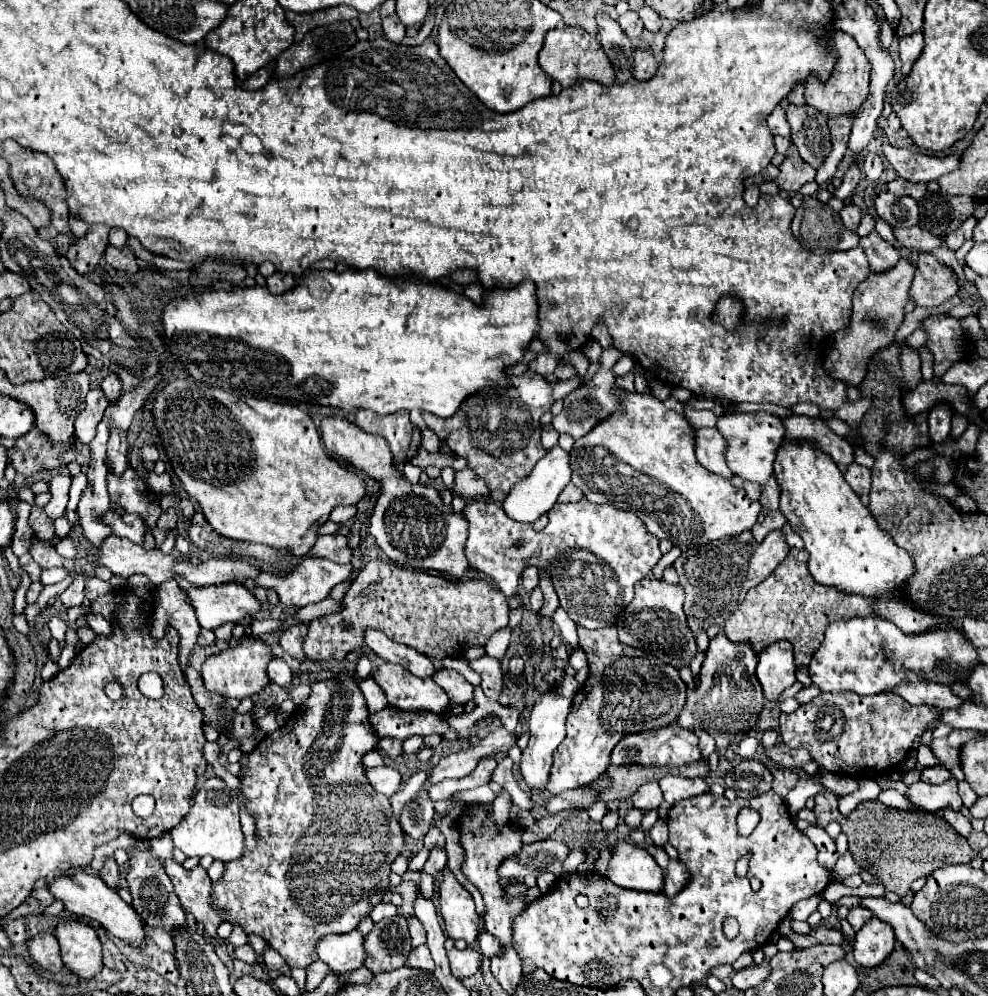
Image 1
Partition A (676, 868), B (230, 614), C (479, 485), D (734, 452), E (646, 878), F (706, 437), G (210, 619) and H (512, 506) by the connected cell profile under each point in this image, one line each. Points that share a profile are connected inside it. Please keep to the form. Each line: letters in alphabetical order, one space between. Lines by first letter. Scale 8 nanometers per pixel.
A
B G
C
D
E
F
H

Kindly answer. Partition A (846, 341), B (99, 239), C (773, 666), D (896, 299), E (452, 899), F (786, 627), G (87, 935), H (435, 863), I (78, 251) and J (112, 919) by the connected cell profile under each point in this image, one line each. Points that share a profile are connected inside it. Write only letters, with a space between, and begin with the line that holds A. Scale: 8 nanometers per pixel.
A D
B I
C
E
F
G
H
J

